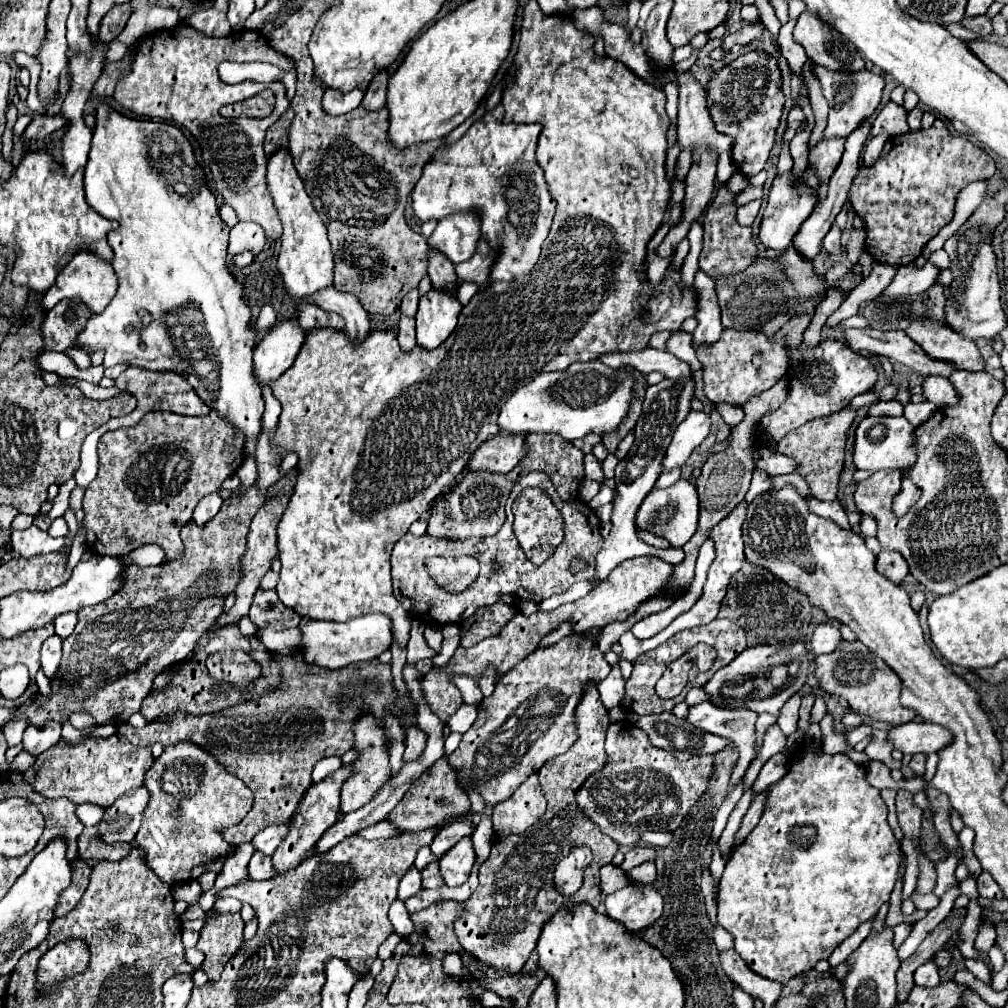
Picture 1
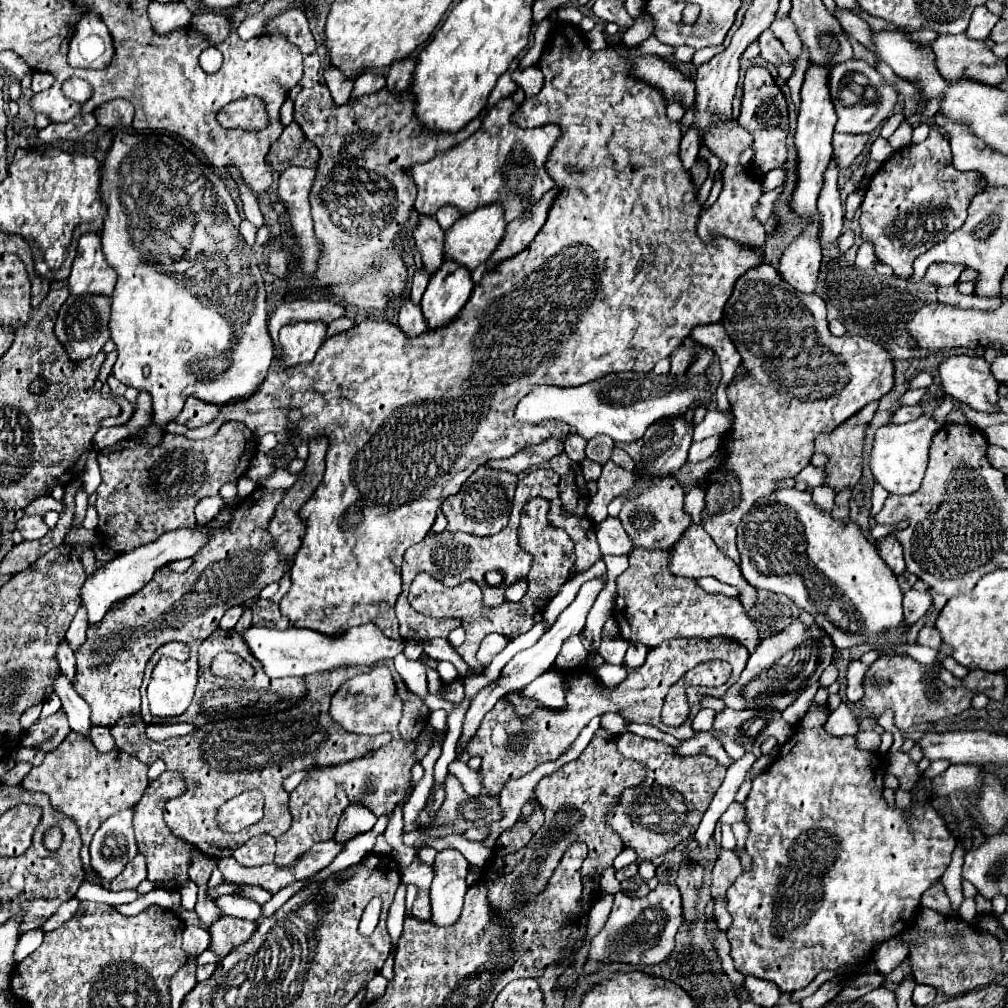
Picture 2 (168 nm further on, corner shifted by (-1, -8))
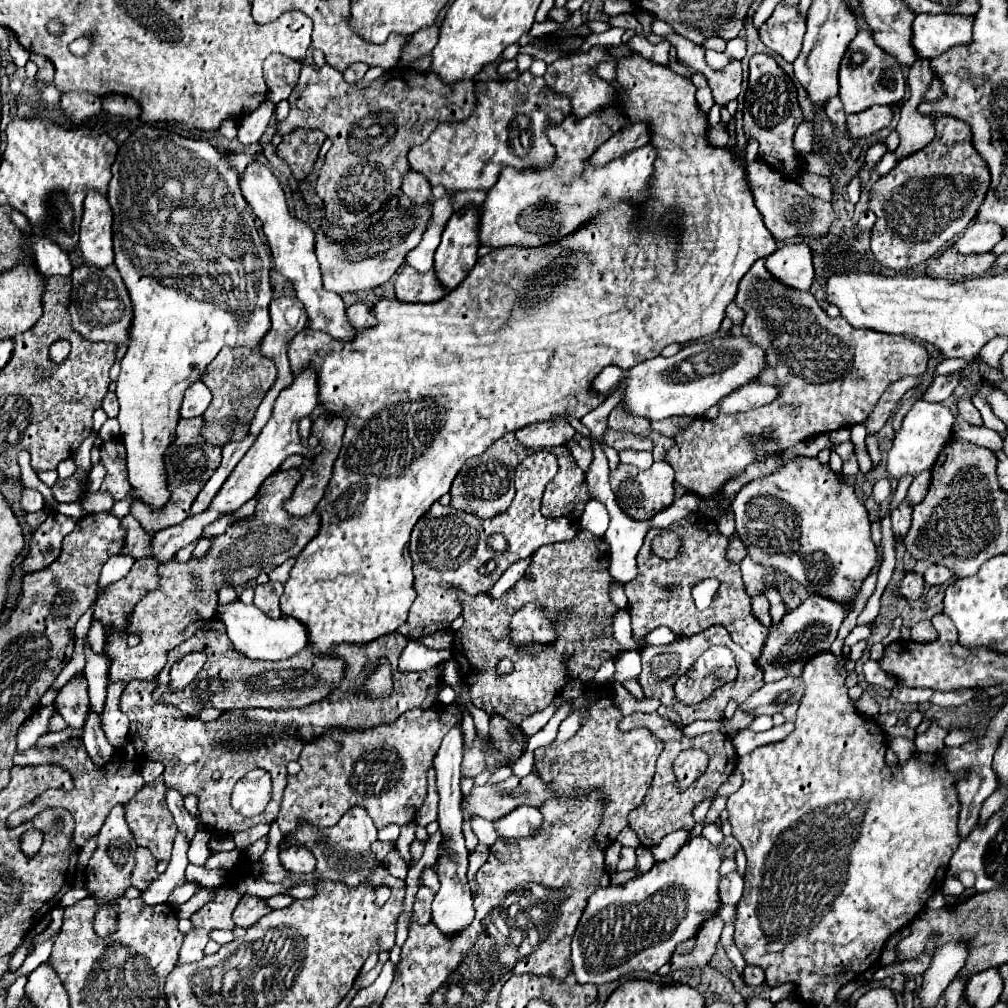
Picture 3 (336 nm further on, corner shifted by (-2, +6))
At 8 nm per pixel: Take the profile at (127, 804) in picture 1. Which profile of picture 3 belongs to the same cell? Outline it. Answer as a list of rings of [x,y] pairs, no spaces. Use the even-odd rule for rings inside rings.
[[[115,806],[101,832],[97,834],[97,850],[93,852],[91,860],[89,860],[89,866],[85,870],[85,876],[87,876],[87,890],[93,898],[99,900],[99,910],[97,910],[97,916],[95,916],[95,932],[99,932],[99,936],[107,936],[111,932],[115,932],[115,920],[117,920],[117,906],[111,902],[113,898],[119,898],[123,896],[123,892],[131,886],[131,880],[129,880],[129,874],[131,874],[131,868],[133,868],[133,860],[135,860],[135,838],[131,836],[129,828],[127,828],[127,820],[123,816],[123,806]]]

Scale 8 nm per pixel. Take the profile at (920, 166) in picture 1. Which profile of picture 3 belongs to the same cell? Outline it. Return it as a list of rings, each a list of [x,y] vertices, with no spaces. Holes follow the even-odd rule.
[[[939,116],[933,122],[933,142],[901,158],[869,192],[869,210],[877,216],[871,234],[871,252],[879,264],[897,272],[929,260],[953,236],[961,234],[975,218],[989,186],[989,170],[973,148],[969,124],[951,116]]]

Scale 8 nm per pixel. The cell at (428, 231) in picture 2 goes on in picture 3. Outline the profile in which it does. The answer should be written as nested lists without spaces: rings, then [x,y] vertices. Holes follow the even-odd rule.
[[[409,172],[407,176],[403,176],[403,186],[401,190],[411,198],[411,202],[415,206],[423,206],[423,204],[429,204],[433,202],[433,194],[431,194],[431,186],[429,182],[417,174],[417,172]]]

